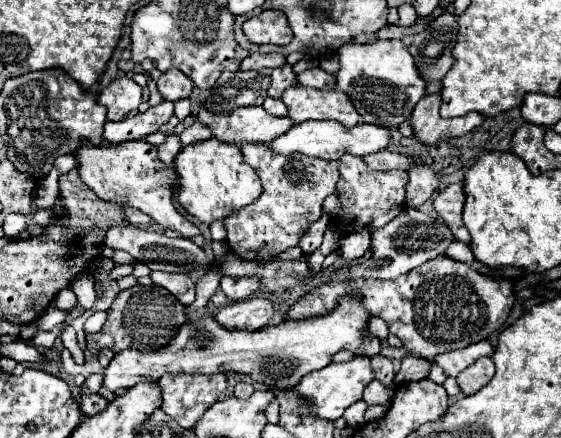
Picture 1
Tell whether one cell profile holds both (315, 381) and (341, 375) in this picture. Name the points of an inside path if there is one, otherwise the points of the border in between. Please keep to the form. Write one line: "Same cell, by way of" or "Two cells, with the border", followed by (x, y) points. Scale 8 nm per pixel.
Same cell, by way of (328, 385)

